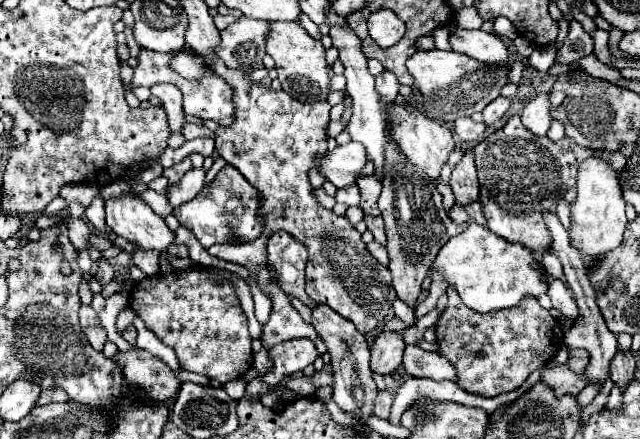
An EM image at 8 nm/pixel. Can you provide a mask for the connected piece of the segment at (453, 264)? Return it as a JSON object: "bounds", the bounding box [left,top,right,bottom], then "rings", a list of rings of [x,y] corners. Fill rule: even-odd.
{"bounds":[431,223,547,313],"rings":[[[471,223],[465,231],[451,237],[437,253],[431,271],[439,271],[441,277],[453,285],[467,307],[479,313],[513,307],[521,297],[539,297],[547,293],[547,285],[541,281],[539,263],[533,251],[499,239],[491,229]]]}

